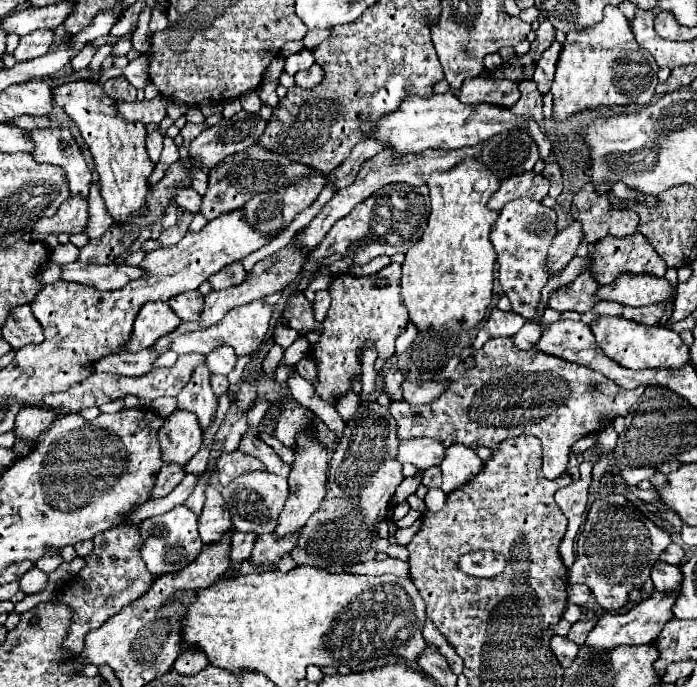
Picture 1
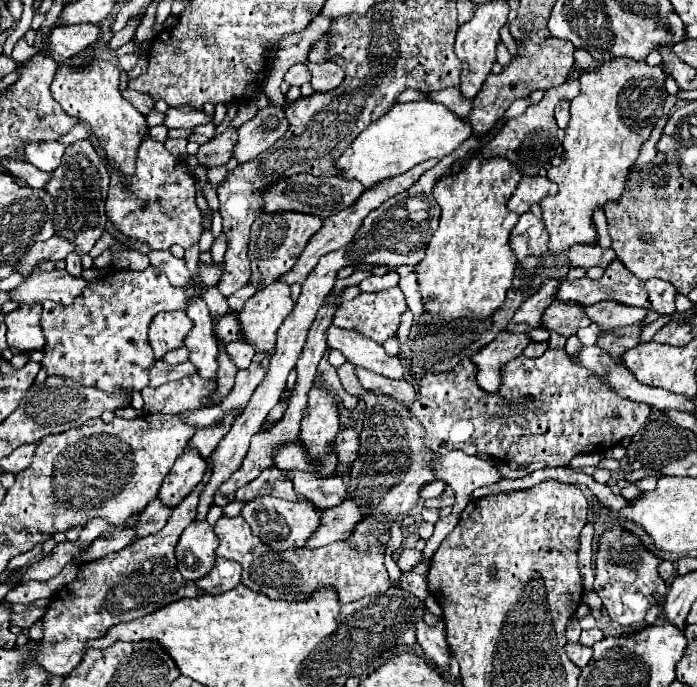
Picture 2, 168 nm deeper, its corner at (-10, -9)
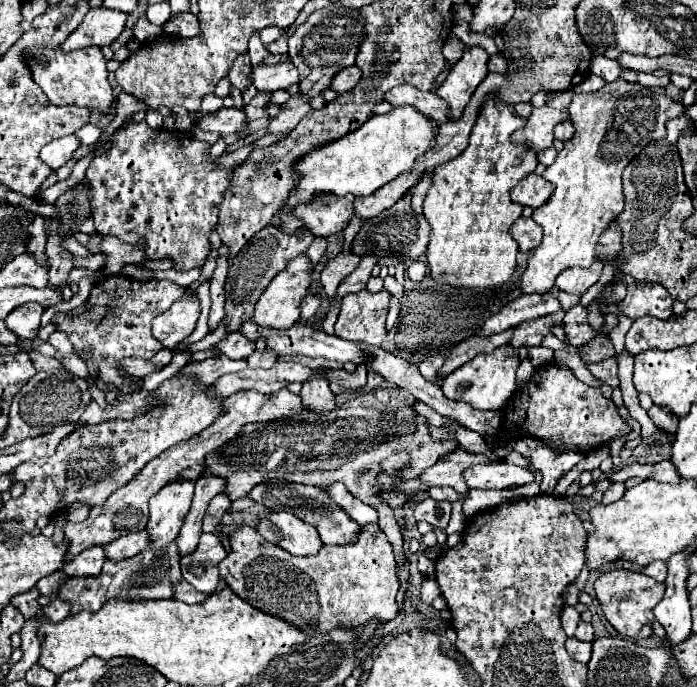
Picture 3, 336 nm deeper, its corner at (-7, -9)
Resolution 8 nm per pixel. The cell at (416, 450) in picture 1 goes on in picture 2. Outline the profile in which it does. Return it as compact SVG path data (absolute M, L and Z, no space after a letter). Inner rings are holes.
M448 452L438 456L432 466L436 478L448 482L448 486L456 492L456 504L452 506L452 514L456 518L466 508L470 494L476 488L504 478L492 460L480 460L478 456L468 456L464 452Z

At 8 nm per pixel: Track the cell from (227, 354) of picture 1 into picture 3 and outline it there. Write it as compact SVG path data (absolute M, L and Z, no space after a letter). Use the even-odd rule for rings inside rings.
M233 332L229 334L225 340L221 340L217 344L217 348L229 356L231 360L245 360L247 356L251 356L255 352L255 344L251 340L247 340L243 334L239 332Z

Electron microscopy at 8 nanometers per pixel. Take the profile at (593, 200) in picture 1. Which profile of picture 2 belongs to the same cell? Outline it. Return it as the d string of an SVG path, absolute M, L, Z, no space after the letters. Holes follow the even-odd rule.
M576 244L570 248L568 252L568 266L574 268L574 266L580 266L584 270L592 268L592 266L600 266L600 268L606 268L612 260L614 260L614 250L608 248L608 250L602 250L598 244L596 246L586 246L586 244Z

